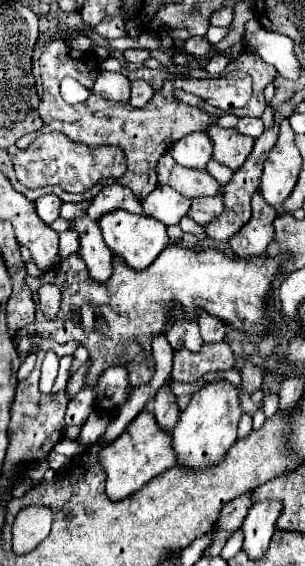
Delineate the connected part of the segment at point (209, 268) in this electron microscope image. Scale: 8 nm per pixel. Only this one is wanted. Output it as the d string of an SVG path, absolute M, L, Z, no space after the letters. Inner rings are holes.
M169 245L157 261L143 269L131 269L123 265L119 257L113 257L113 275L107 283L95 281L83 259L77 255L69 255L57 273L57 285L63 291L63 303L57 317L37 317L31 325L23 327L17 333L17 339L25 335L41 335L43 339L53 339L57 343L67 343L71 339L83 343L91 357L91 367L85 379L85 385L93 385L107 367L121 365L129 371L129 379L133 387L147 385L155 375L155 361L151 351L151 337L165 335L173 317L171 311L181 307L185 319L197 321L197 311L205 311L213 317L219 317L223 323L231 325L241 333L261 335L271 327L269 311L269 293L273 289L273 281L283 275L281 265L287 261L287 253L277 257L249 257L239 259L225 255L217 249L195 251L181 245ZM83 303L91 303L95 313L101 313L109 323L109 337L101 337L97 329L85 331L83 325L75 325L71 321L71 313L79 309Z

